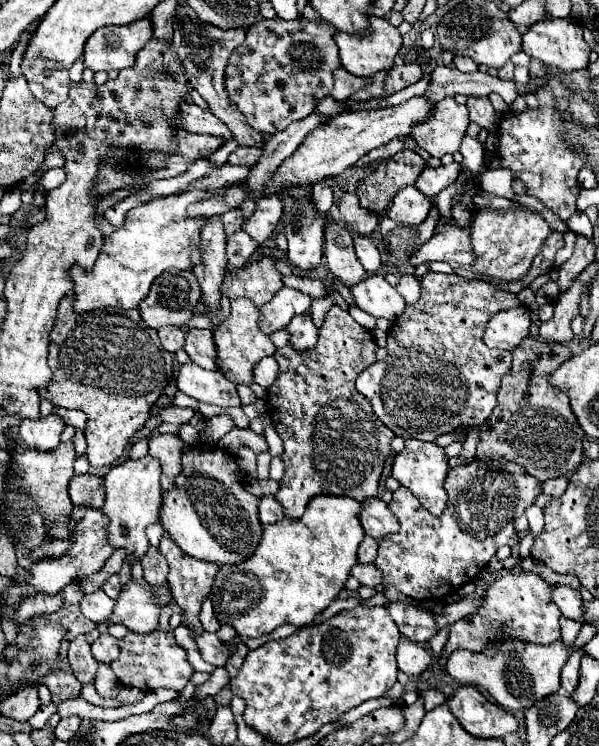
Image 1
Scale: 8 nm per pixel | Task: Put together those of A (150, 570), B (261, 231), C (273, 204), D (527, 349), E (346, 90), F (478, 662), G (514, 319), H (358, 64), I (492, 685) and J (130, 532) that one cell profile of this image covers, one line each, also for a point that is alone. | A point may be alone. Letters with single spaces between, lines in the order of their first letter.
A
B C
D
E
F I
G
H
J

